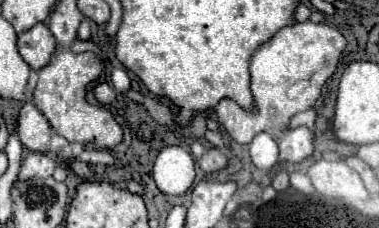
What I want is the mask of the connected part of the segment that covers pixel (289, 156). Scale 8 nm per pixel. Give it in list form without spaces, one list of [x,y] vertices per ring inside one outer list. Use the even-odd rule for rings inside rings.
[[[297,127],[287,131],[279,139],[279,149],[281,149],[279,161],[299,163],[307,159],[313,153],[313,131],[307,127]]]

